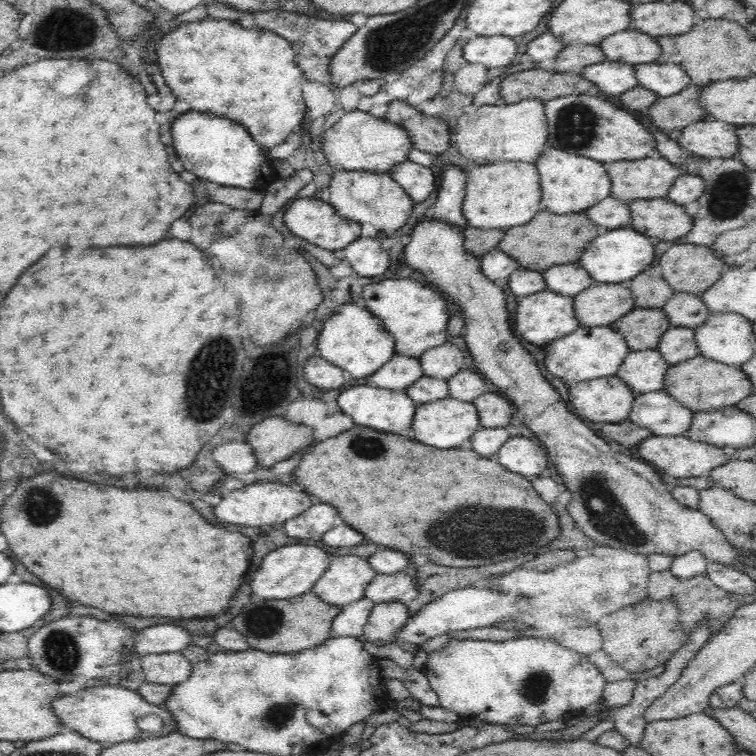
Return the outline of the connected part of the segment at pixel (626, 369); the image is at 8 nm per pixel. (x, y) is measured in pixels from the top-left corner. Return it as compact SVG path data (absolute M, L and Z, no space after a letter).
M656 349L631 351L615 375L636 393L660 391L669 366Z

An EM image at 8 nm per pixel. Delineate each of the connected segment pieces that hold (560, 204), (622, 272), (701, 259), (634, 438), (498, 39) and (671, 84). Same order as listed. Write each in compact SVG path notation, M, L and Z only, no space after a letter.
M547 146L546 150L538 156L535 165L540 174L539 181L542 190L540 210L560 215L578 213L600 202L610 194L611 182L606 164L597 160L566 154L562 150Z
M630 226L602 230L602 233L584 245L577 264L597 283L621 284L623 280L635 277L652 264L654 242L654 239L640 234Z
M673 244L666 250L656 263L660 266L661 277L666 283L672 287L675 293L689 293L700 296L712 284L716 283L716 279L722 272L728 270L730 266L722 263L718 259L718 255L710 248L704 246L696 246L695 244Z
M584 419L583 422L586 427L594 430L601 439L608 438L608 440L614 440L614 442L624 446L638 444L643 438L653 435L647 429L634 425L630 420L598 424Z
M480 36L463 46L463 57L468 63L486 68L508 66L516 54L517 45L509 36Z
M646 63L634 65L638 86L659 97L672 96L691 86L691 78L674 63Z

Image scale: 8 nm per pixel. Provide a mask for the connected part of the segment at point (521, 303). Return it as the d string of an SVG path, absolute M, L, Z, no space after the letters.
M548 289L518 298L518 305L512 311L514 334L522 341L535 344L538 347L544 347L554 337L574 332L579 326L580 323L576 321L576 315L574 315L574 298L555 294Z

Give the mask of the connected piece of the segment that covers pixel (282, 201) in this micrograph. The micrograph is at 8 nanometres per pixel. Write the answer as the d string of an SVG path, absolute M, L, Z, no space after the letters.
M310 168L298 169L294 175L274 181L265 188L265 195L261 212L268 217L274 217L281 212L290 202L296 198L296 194L313 179L313 171Z

